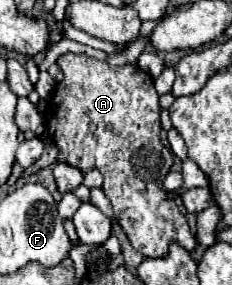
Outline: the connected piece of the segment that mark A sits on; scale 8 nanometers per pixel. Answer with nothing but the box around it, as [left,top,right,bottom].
[45,55,197,257]

